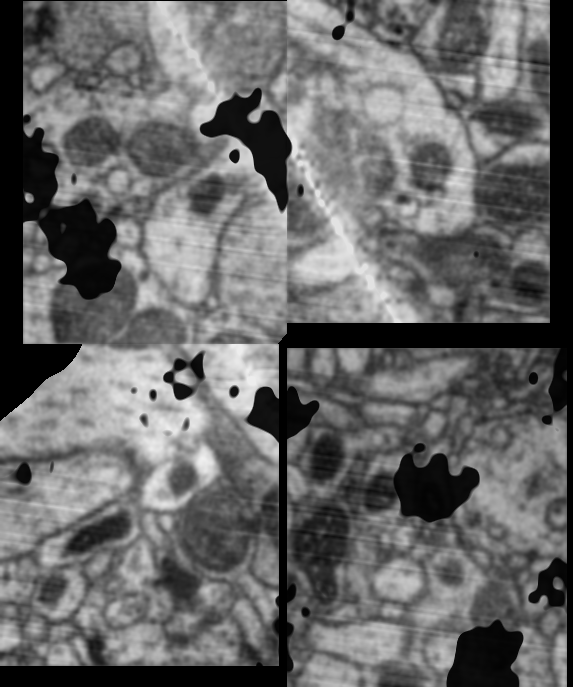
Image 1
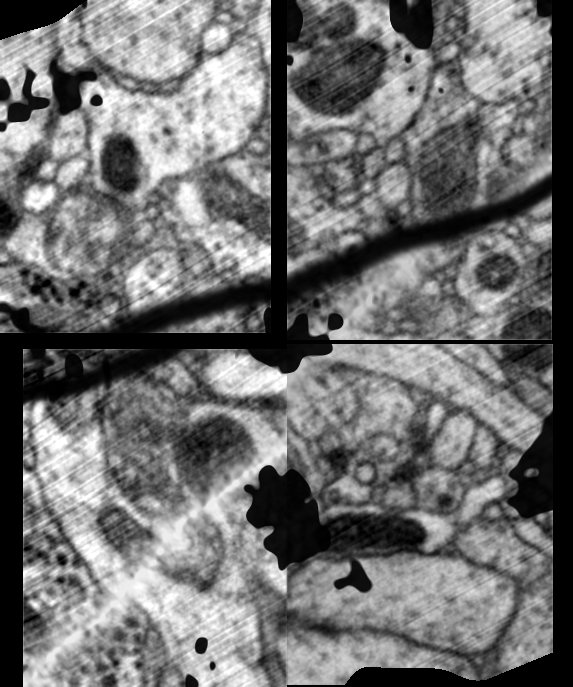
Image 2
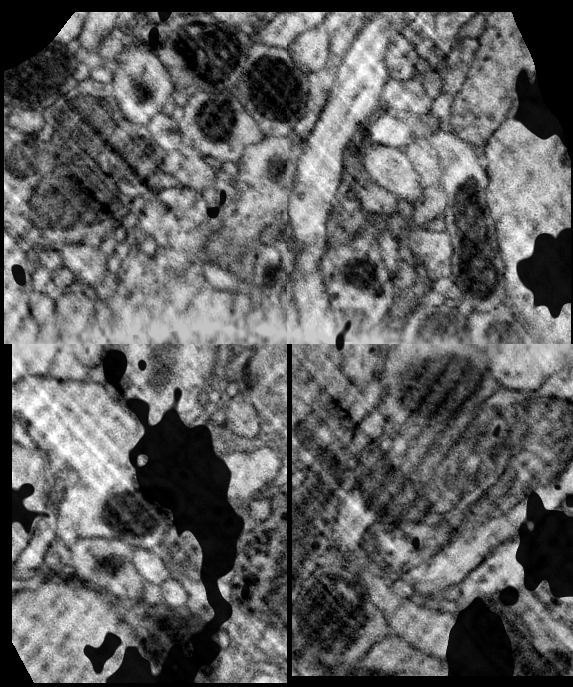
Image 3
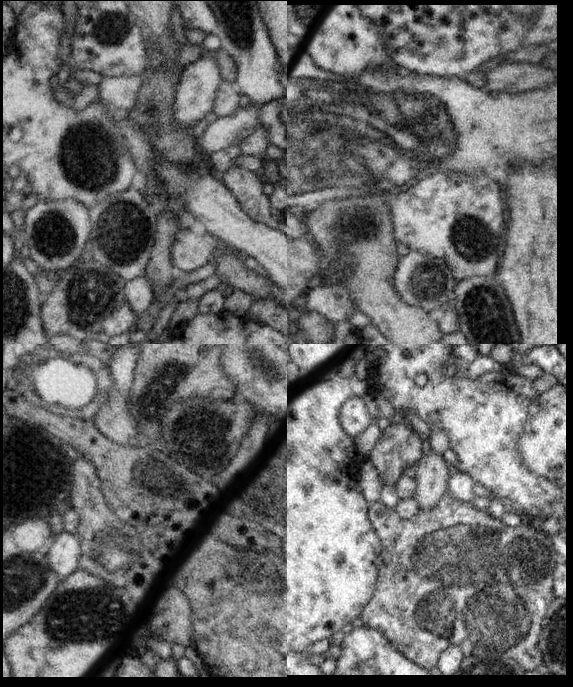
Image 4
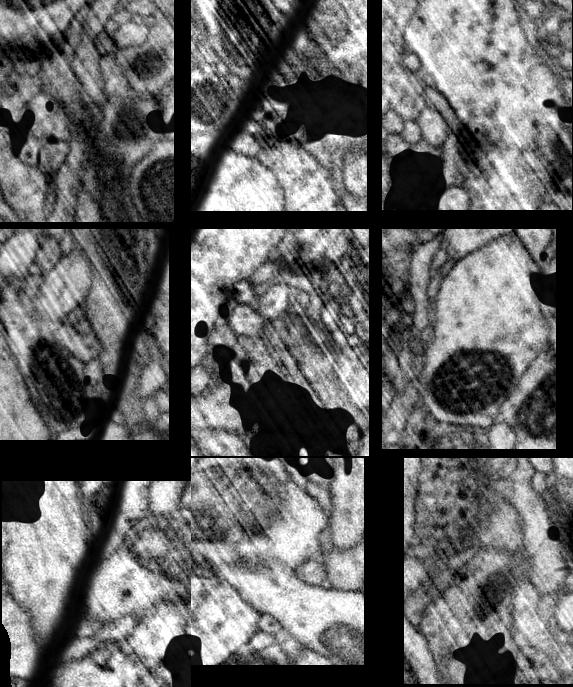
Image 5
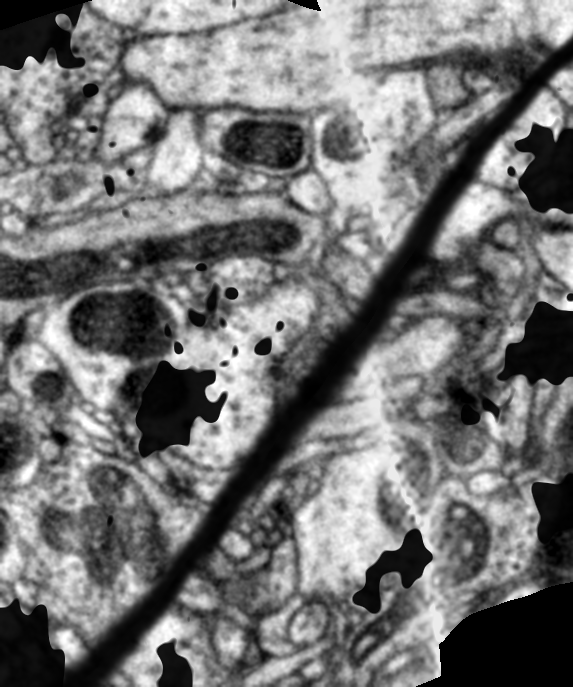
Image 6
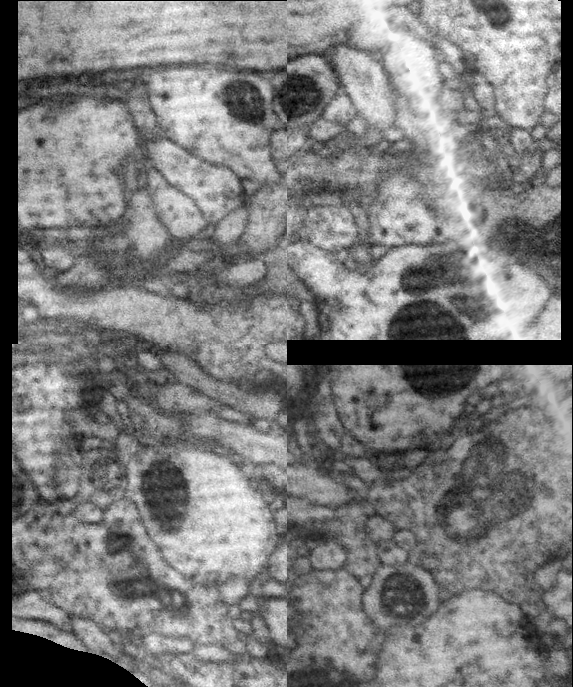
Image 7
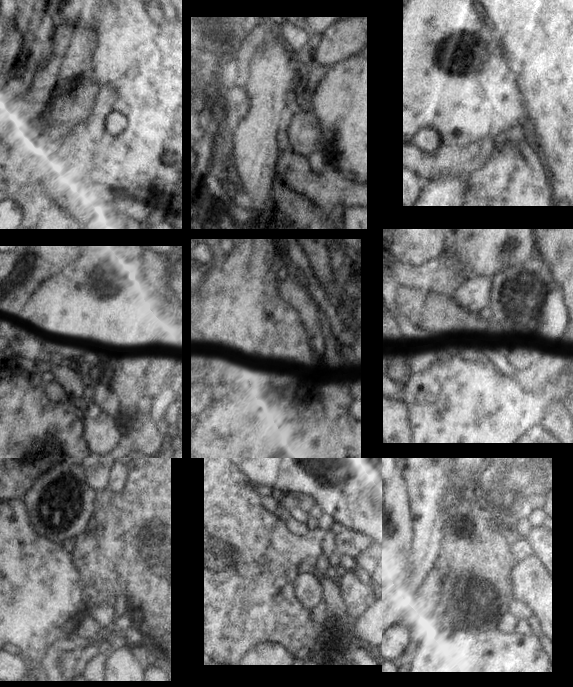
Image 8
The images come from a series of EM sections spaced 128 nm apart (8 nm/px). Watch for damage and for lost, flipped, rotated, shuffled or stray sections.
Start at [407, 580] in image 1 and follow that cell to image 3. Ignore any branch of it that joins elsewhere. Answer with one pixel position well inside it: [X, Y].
[141, 85]

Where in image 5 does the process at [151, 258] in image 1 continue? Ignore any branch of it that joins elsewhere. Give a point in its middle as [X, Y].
[489, 327]

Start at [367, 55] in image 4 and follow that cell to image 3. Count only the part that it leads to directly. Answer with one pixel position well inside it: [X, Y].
[506, 568]

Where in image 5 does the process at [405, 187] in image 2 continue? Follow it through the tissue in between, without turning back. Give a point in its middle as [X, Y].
[360, 175]

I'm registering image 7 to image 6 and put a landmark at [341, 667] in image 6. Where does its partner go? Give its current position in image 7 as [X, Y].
[252, 665]

